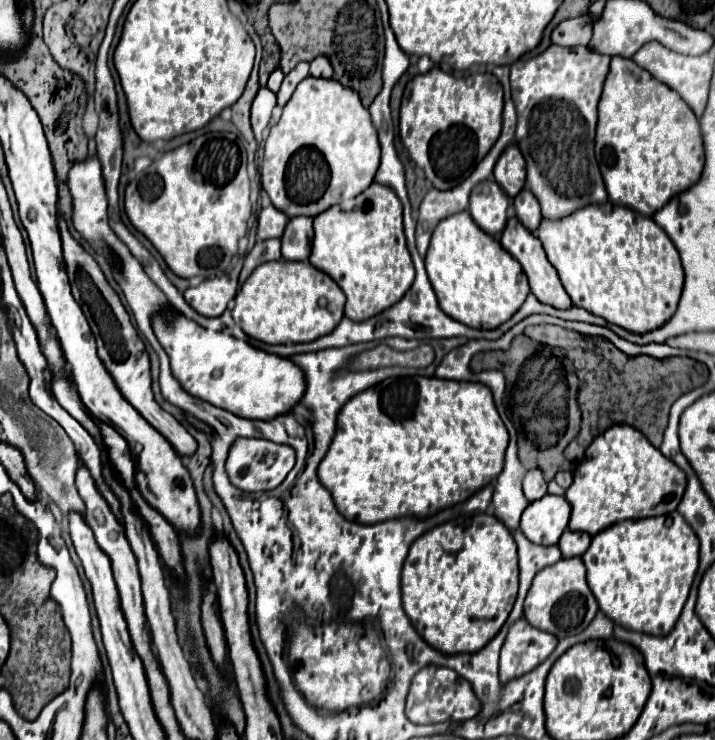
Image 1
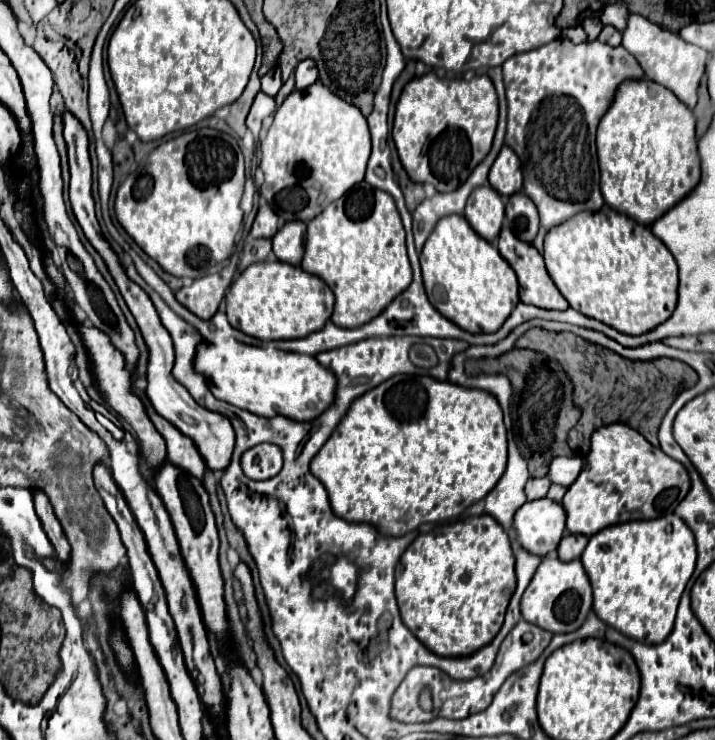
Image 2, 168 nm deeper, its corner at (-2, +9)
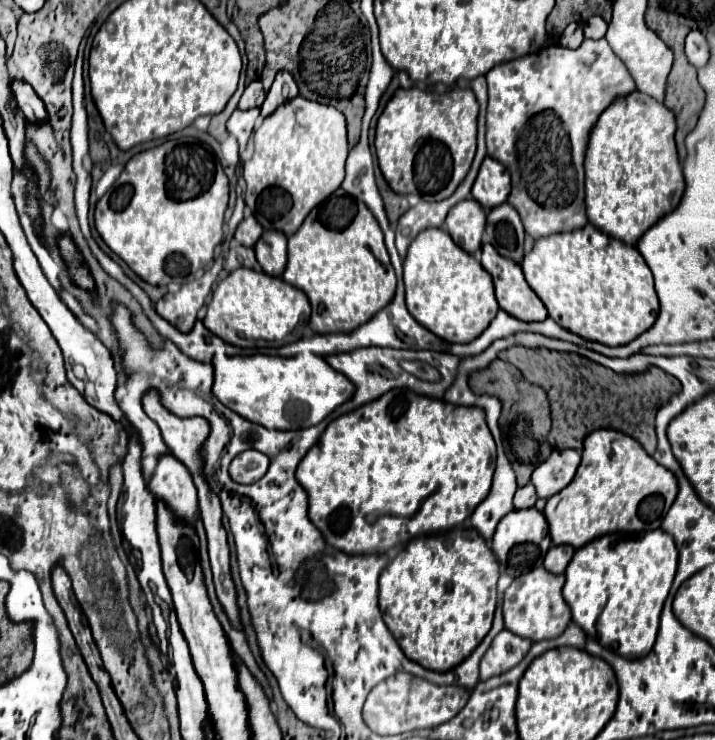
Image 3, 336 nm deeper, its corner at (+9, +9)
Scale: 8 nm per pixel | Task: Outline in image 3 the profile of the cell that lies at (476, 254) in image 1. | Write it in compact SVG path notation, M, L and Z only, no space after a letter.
M440 227L424 229L410 243L404 259L404 285L406 305L414 319L448 343L468 343L476 339L500 309L490 273Z

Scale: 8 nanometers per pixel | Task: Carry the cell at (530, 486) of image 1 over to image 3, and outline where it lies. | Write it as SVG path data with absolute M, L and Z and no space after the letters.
M528 483L528 485L524 485L524 487L520 487L520 489L516 491L516 495L514 495L514 507L516 507L516 509L534 507L536 499L538 499L538 497L536 497L536 489L534 489L532 483Z

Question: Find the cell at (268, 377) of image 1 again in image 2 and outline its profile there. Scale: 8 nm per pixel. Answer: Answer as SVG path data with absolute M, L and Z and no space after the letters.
M233 337L217 345L201 343L197 347L195 369L205 373L211 393L217 399L267 419L283 415L293 421L313 421L335 399L335 375L327 367L319 367L313 355L243 345Z

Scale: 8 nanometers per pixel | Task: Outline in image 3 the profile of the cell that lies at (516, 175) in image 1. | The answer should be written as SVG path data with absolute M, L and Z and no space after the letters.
M494 157L484 159L480 173L476 177L476 183L472 187L472 195L486 209L492 209L508 199L510 175Z

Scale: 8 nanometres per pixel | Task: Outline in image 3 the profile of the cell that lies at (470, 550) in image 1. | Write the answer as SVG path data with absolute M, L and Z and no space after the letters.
M454 527L450 531L442 531L442 533L434 533L434 535L420 535L420 537L414 537L394 559L392 563L382 571L380 575L380 611L382 611L382 617L388 625L388 629L392 631L392 635L396 637L398 645L402 647L404 655L408 655L408 659L420 663L422 667L426 669L432 669L432 671L448 671L448 669L454 669L458 663L462 663L478 645L480 641L486 637L486 633L490 631L492 627L492 617L494 617L494 609L496 609L498 603L497 583L498 575L500 575L500 567L498 567L498 559L496 555L490 551L490 547L486 545L484 537L474 529L474 527Z

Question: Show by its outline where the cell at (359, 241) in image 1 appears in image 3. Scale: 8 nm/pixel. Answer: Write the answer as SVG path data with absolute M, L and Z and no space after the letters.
M332 193L326 201L322 201L314 211L304 219L302 227L288 237L288 265L282 273L286 283L302 289L312 303L310 327L316 333L348 333L368 319L380 309L384 309L396 291L396 275L390 263L390 255L384 245L384 233L366 207L364 201L354 199L348 193Z

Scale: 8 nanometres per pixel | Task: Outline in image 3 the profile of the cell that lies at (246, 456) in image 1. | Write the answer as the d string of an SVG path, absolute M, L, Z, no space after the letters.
M256 449L242 451L230 463L230 477L238 483L254 483L268 471L268 457Z

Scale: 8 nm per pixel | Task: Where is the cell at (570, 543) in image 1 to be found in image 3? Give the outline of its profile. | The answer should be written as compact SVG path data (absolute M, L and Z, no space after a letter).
M552 545L544 557L544 567L550 573L564 573L564 569L568 567L570 559L574 555L574 547L572 545Z

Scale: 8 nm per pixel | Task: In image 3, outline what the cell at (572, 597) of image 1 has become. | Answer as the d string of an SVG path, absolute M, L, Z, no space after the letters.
M536 567L512 581L512 585L504 591L504 623L506 629L532 639L532 641L544 641L554 639L562 635L562 631L572 621L572 613L568 603L564 603L562 595L564 587L564 575L554 575L546 571L544 567Z

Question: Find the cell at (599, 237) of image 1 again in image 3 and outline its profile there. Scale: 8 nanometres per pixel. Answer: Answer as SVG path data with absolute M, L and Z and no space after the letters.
M584 225L574 231L554 233L540 237L534 249L522 259L522 271L528 285L542 299L548 315L556 319L562 327L580 333L584 339L600 341L604 345L626 345L644 331L648 331L658 317L658 295L654 289L654 277L646 265L642 253L634 245L626 245L620 239L604 235L594 225Z

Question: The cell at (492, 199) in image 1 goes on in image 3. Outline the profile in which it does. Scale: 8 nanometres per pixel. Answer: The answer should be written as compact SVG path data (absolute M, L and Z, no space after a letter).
M472 197L454 205L446 219L446 229L450 231L450 237L476 259L480 259L484 227L486 227L486 211Z

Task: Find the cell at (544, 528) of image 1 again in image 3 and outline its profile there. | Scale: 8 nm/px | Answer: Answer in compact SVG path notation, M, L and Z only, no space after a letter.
M536 507L514 509L508 515L504 515L504 519L498 523L492 539L492 551L498 557L500 571L512 577L518 577L532 571L534 567L542 567L542 561L550 543L552 543L550 529L542 511L538 511Z

